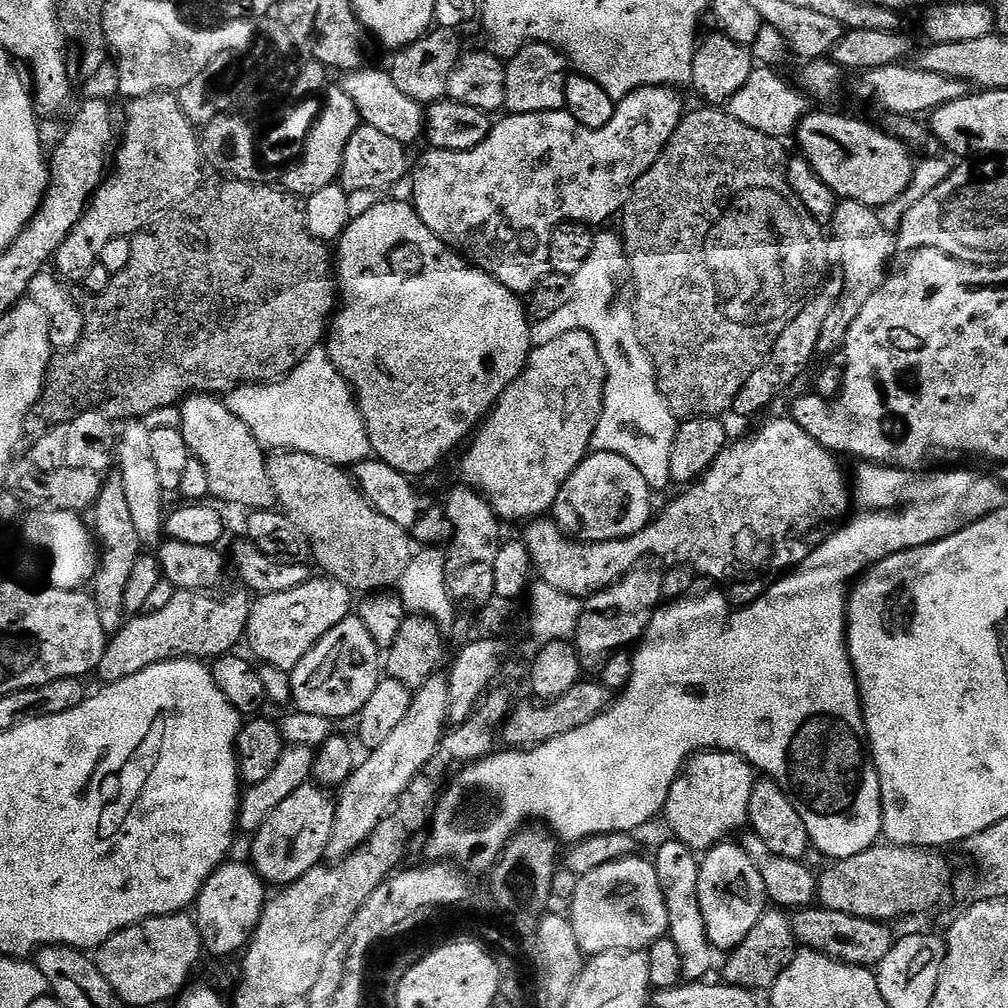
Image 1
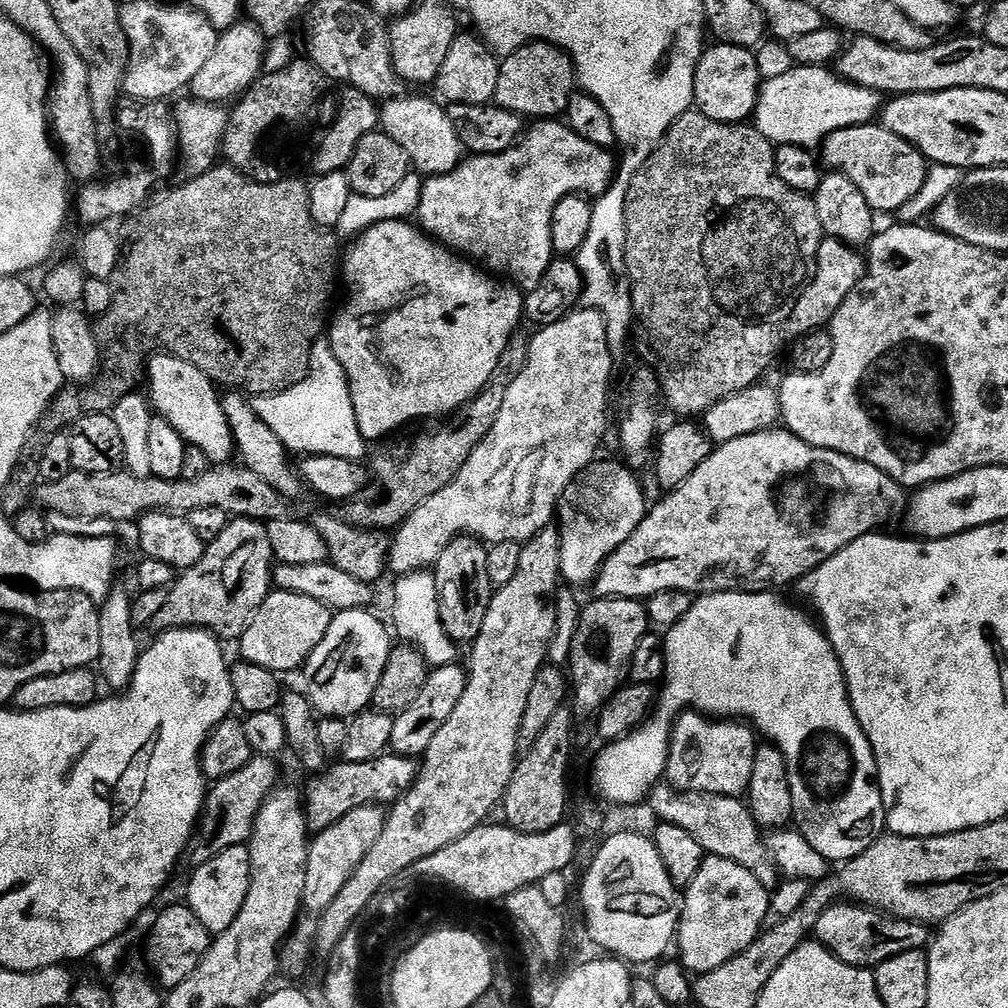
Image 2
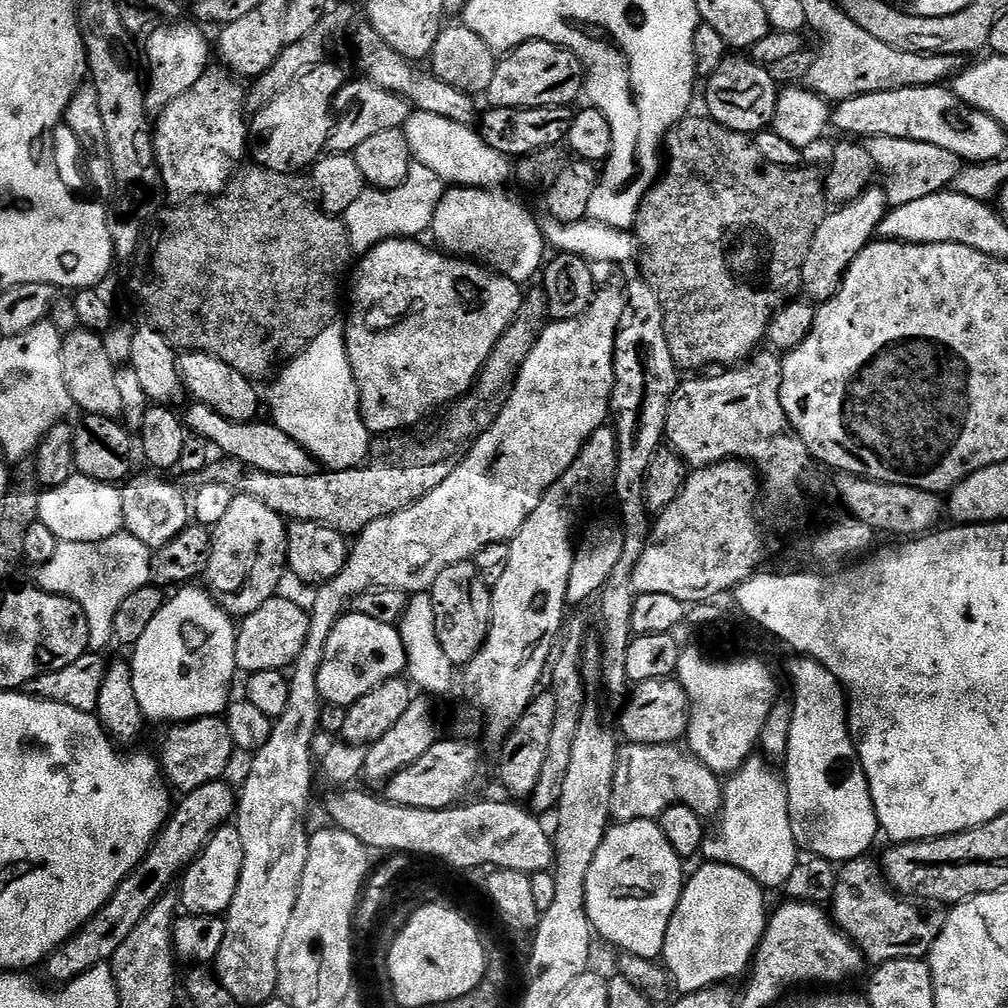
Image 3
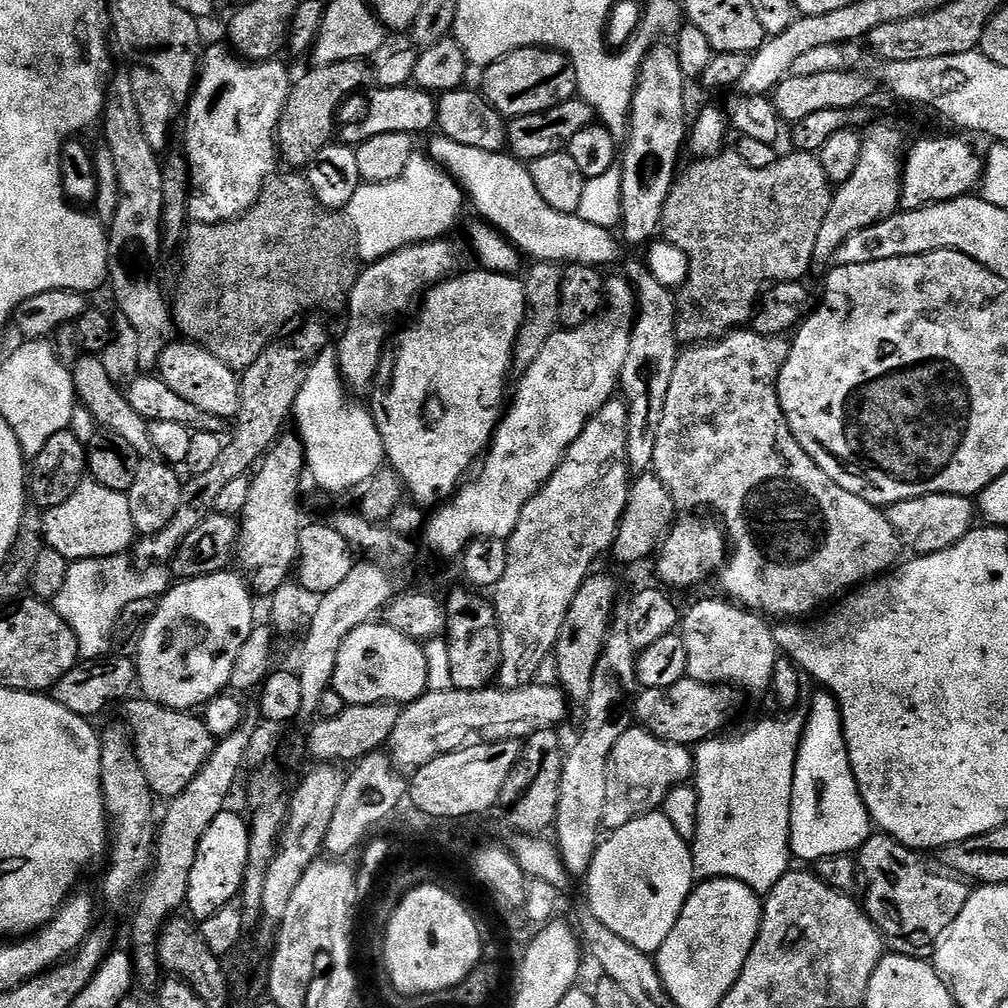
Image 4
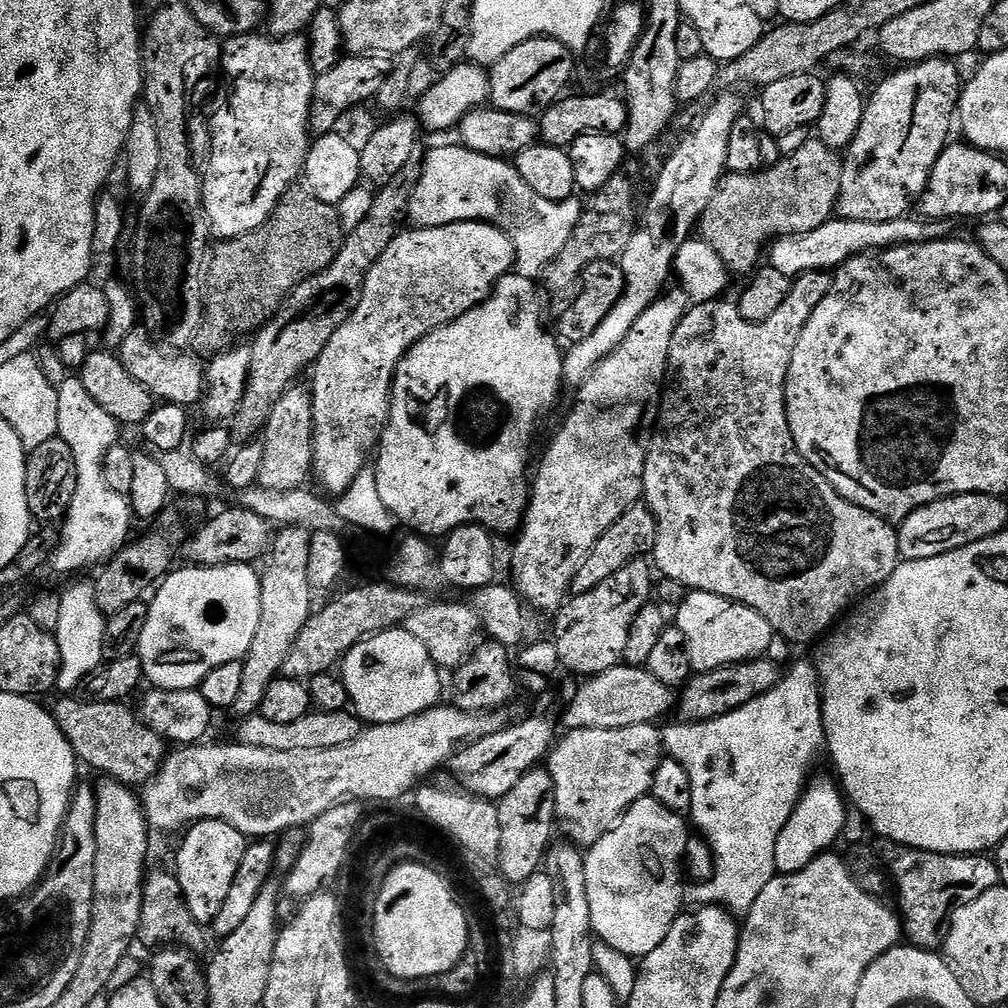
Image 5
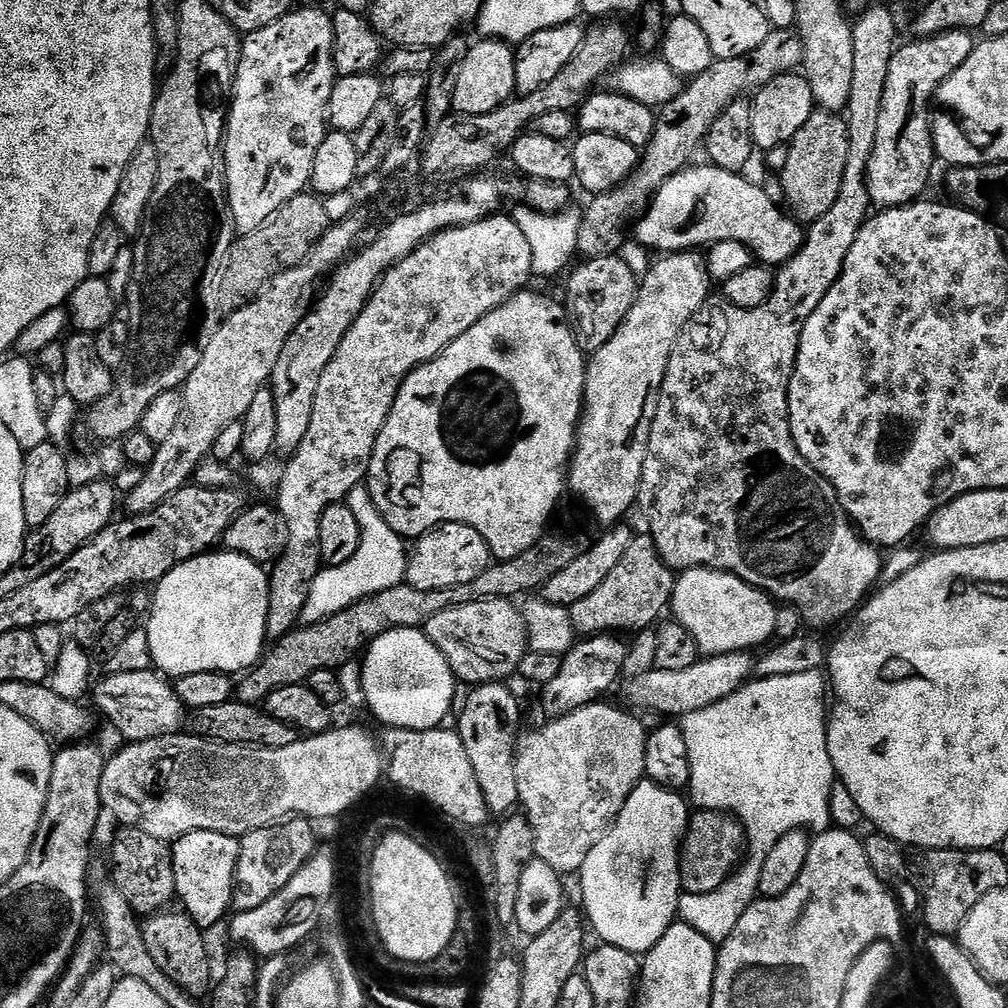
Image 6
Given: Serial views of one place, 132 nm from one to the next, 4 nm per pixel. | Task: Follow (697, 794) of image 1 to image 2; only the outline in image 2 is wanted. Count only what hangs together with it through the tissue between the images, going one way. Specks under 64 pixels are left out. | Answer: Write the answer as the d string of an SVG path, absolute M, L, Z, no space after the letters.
M685 710L673 724L672 740L668 744L668 770L666 780L681 794L743 797L748 791L754 767L758 736L747 723L733 722L727 718L709 718L695 710Z

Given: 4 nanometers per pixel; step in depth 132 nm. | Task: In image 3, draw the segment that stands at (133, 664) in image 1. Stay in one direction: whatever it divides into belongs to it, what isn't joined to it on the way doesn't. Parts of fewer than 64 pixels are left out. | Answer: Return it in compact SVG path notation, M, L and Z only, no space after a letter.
M233 495L226 518L217 524L212 536L212 553L202 577L203 587L222 611L233 618L243 618L254 614L258 606L281 591L280 583L286 577L288 567L288 524L284 517L270 510L262 502L249 496Z

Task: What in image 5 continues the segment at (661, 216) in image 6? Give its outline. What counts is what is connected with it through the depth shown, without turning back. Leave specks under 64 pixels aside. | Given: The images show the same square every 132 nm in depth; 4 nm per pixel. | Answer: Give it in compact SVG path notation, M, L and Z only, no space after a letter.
M833 218L827 220L818 230L806 234L779 237L771 245L771 267L782 270L782 274L798 277L807 272L828 272L835 270L850 258L863 256L866 252L875 252L894 248L898 244L920 244L923 240L938 240L949 235L949 225L942 220L925 220L923 218L905 218L890 222L854 222Z

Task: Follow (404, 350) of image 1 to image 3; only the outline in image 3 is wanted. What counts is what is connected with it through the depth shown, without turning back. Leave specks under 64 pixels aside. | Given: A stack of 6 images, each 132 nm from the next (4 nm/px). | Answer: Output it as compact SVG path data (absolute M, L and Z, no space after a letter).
M401 238L399 240L383 240L378 246L372 248L359 257L356 268L356 281L352 284L352 313L346 319L344 330L344 341L346 350L350 358L352 373L356 379L356 385L360 391L360 416L364 420L369 433L372 434L396 434L401 430L408 430L411 424L416 424L431 408L436 408L439 404L443 406L451 405L453 402L465 396L472 389L476 379L480 377L482 366L486 358L494 350L498 338L510 326L510 322L518 314L522 299L521 285L508 280L504 276L498 276L494 272L489 272L487 268L480 267L475 262L469 262L463 258L453 258L443 251L435 250L431 252L428 248L423 248L420 242L412 238Z

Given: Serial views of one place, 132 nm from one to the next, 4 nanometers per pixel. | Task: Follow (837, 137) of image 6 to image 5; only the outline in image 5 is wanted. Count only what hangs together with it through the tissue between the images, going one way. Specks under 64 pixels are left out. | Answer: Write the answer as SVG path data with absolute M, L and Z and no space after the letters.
M811 138L795 152L785 155L772 168L763 167L758 172L728 172L720 179L716 193L700 215L699 239L714 246L729 273L751 273L761 263L760 251L764 247L765 251L770 242L782 236L797 236L818 230L818 226L833 219L840 197L843 169L844 162L837 149L826 146L819 138Z

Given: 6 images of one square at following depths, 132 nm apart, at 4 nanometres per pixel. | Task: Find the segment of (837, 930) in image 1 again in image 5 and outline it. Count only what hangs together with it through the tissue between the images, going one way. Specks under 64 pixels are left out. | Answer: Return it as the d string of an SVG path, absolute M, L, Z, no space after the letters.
M892 846L889 849L886 868L894 885L894 896L896 892L900 899L898 915L902 932L907 943L918 948L939 949L952 915L964 904L982 898L986 890L1000 884L996 861L988 854L947 856L941 852L924 852L920 848Z

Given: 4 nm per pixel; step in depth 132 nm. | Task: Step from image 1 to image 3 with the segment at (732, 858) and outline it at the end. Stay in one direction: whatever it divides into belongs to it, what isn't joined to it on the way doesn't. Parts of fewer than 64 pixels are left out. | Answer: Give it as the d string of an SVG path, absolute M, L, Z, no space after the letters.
M704 862L701 865L693 876L691 873L687 877L684 893L667 927L662 953L663 967L668 971L675 989L677 986L678 992L683 995L730 982L743 971L745 973L767 928L766 892L756 880L729 864Z

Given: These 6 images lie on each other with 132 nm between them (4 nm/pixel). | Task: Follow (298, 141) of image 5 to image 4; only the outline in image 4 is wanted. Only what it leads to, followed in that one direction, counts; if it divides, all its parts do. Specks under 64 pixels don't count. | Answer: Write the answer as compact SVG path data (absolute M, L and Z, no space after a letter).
M220 44L214 45L213 48L206 48L202 52L202 67L198 72L196 86L186 101L188 113L184 116L184 149L182 149L182 155L188 163L188 219L197 224L224 224L228 220L237 220L245 212L249 212L256 204L256 199L260 197L260 191L264 189L264 183L271 180L277 171L276 127L280 124L282 110L288 101L290 79L288 80L288 72L280 65L281 61L279 59L245 62L235 51L229 50L227 47L224 49Z

